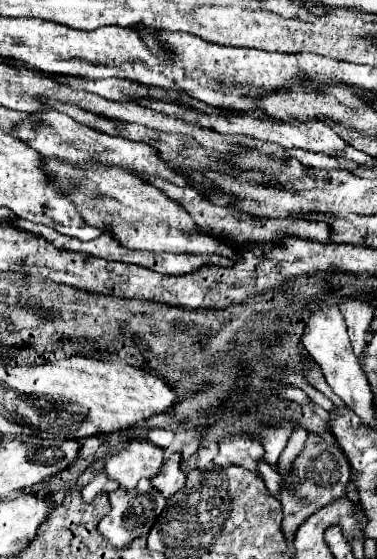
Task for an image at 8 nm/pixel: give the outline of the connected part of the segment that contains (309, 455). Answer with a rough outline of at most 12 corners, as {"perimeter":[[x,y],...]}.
{"perimeter":[[330,431],[308,435],[282,489],[282,529],[348,497],[348,461]]}

